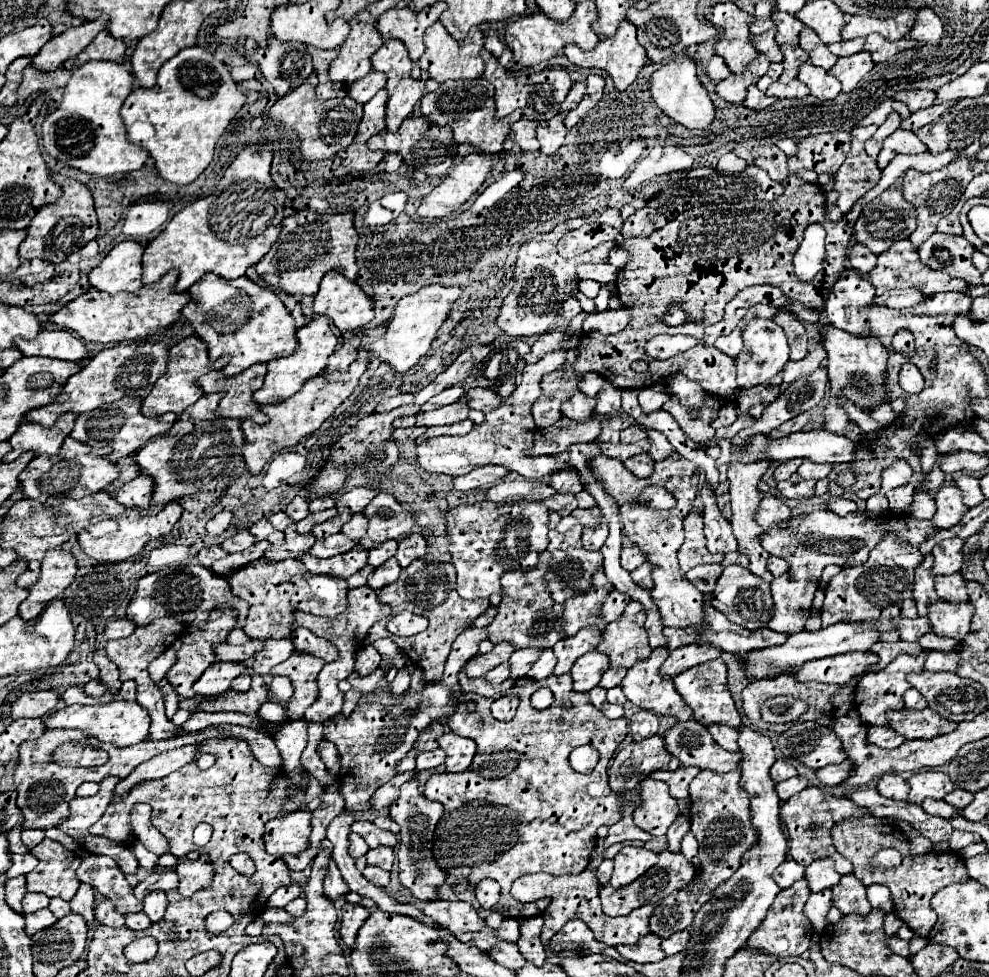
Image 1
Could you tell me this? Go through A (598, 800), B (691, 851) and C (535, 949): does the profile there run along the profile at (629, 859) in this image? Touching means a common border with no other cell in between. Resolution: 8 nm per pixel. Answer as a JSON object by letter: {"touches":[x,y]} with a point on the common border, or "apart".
{"A":"apart","B":"apart","C":"apart"}

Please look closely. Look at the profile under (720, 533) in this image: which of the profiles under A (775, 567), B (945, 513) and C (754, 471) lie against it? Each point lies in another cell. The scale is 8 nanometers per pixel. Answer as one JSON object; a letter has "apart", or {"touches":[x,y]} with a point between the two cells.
{"A":"apart","B":"apart","C":{"touches":[733,535]}}

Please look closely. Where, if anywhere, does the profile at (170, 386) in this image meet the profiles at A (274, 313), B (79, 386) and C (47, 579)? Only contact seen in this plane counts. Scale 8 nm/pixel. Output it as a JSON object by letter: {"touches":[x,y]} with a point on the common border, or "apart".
{"A":{"touches":[208,352]},"B":{"touches":[161,375]},"C":"apart"}

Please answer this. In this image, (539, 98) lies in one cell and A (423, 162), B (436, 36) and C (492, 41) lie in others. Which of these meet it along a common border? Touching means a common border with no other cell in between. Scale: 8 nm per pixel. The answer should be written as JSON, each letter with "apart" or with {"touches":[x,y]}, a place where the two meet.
{"A":"apart","B":{"touches":[483,60]},"C":{"touches":[490,52]}}

